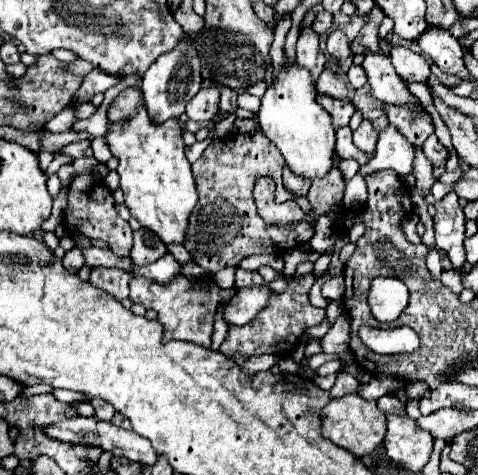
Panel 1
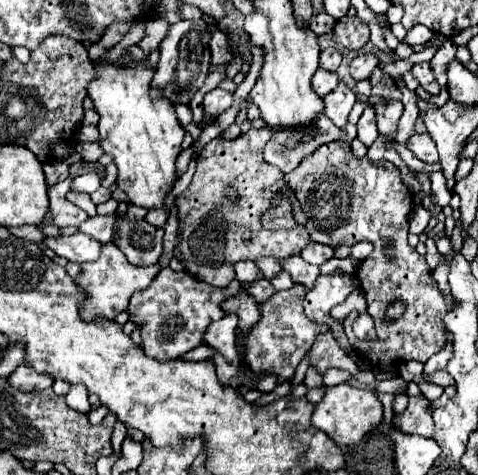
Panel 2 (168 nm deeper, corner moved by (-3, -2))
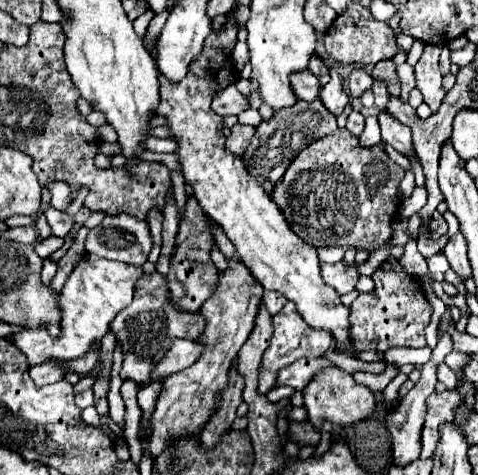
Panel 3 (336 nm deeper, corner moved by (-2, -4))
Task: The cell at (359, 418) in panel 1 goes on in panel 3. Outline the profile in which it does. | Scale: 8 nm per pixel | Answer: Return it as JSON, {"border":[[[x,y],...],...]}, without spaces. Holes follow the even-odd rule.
{"border":[[[329,368],[329,370],[319,372],[311,380],[311,384],[307,384],[303,388],[303,394],[305,394],[305,408],[309,414],[309,422],[317,430],[323,428],[325,420],[331,424],[337,424],[337,426],[351,426],[355,422],[369,418],[377,406],[375,394],[367,386],[357,384],[349,372],[339,370],[339,368]]]}

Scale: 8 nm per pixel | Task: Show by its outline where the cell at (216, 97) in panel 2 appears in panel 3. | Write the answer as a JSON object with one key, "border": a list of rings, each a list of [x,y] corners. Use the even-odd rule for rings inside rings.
{"border":[[[231,84],[231,86],[227,86],[227,88],[223,88],[223,90],[219,90],[219,92],[215,94],[215,100],[211,102],[211,108],[213,108],[213,112],[219,114],[219,116],[227,116],[227,114],[239,114],[239,112],[247,110],[247,108],[249,108],[249,102],[247,102],[247,98]]]}

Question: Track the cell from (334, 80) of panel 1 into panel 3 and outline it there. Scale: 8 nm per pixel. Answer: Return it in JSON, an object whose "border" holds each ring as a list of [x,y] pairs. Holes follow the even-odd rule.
{"border":[[[305,70],[305,72],[297,72],[291,76],[291,86],[295,90],[295,94],[301,98],[301,100],[315,100],[321,92],[321,84],[319,84],[319,78],[311,72],[311,70]]]}

